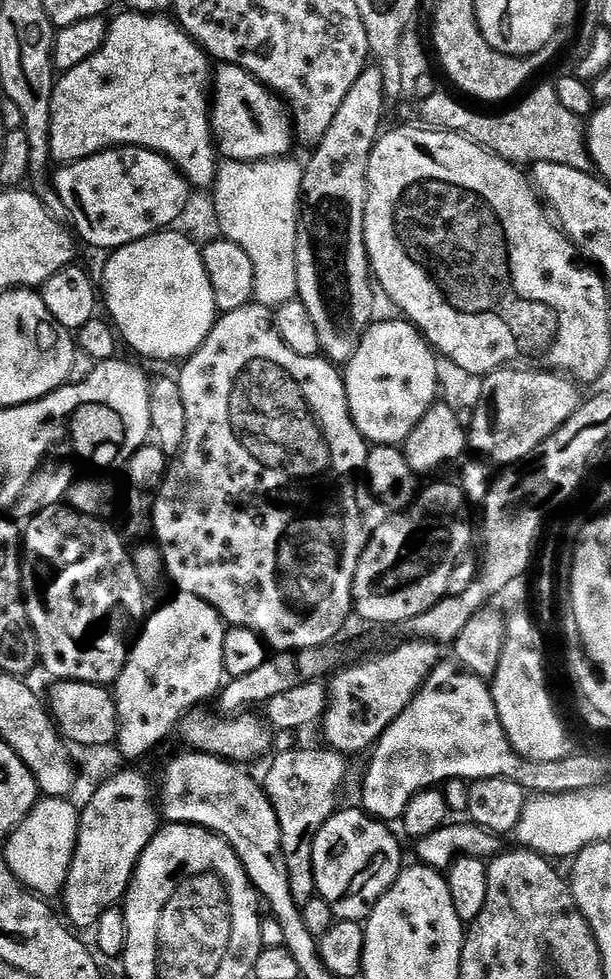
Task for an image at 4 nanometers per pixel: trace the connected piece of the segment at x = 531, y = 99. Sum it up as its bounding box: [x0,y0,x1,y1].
[412,83,592,172]

